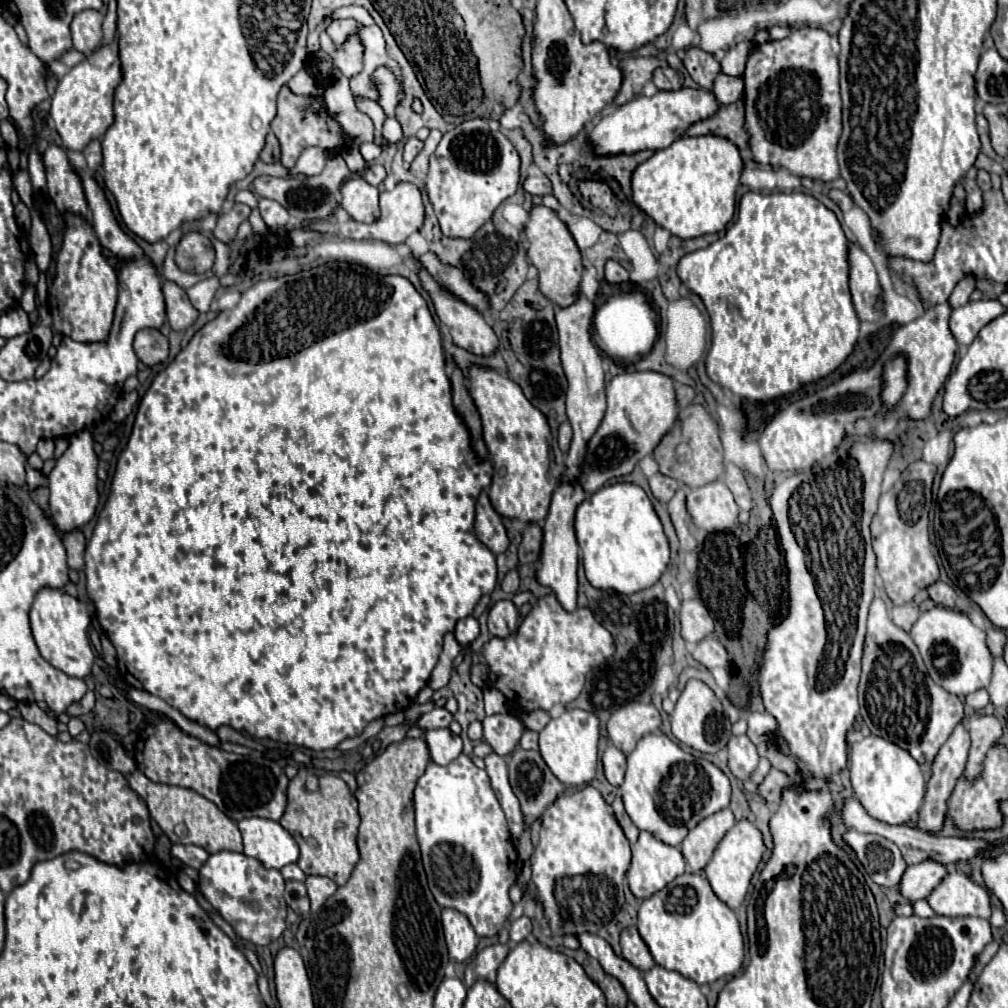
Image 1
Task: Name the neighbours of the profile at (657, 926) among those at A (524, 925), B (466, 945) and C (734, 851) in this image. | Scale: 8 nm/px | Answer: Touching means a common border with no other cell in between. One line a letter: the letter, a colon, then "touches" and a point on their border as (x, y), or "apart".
A: apart
B: apart
C: touches (716, 895)

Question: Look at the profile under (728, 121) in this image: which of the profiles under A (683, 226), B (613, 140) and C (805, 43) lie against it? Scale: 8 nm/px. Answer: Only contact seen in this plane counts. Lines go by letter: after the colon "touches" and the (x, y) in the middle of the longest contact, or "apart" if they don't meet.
A: touches (715, 135)
B: touches (700, 119)
C: touches (744, 123)

